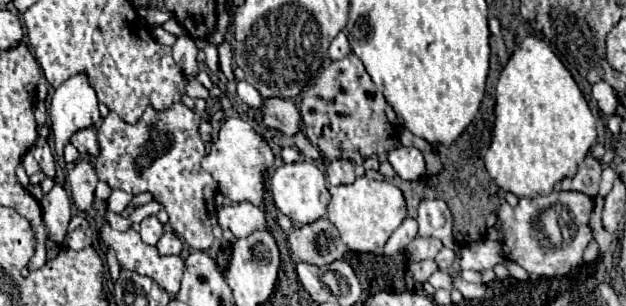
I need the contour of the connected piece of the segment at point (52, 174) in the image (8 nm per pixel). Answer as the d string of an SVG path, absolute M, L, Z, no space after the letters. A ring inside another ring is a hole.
M38 138L36 144L34 144L34 148L30 152L34 154L36 162L40 164L44 176L48 176L48 178L54 180L56 178L56 168L54 168L54 156L52 156L52 150L50 150L48 142L44 138Z

